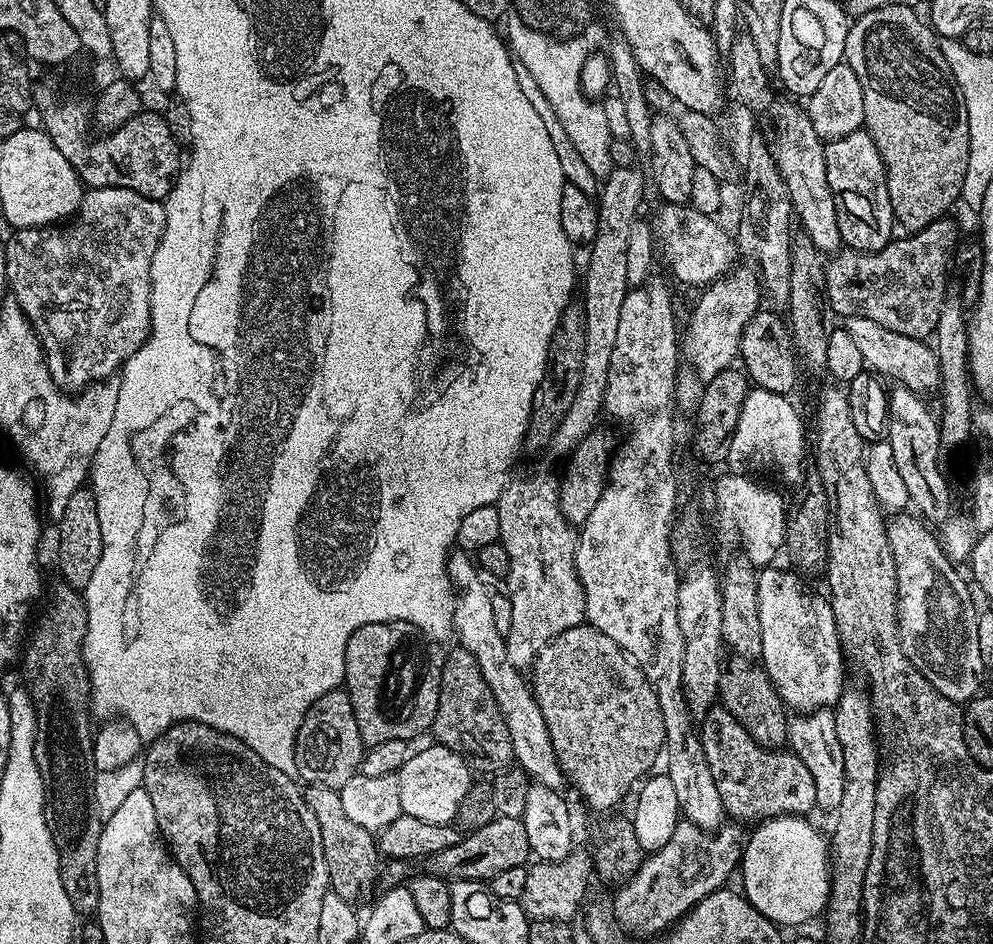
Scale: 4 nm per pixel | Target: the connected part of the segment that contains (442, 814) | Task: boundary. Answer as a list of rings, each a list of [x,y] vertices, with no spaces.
[[[429,744],[429,748],[424,748],[421,752],[413,751],[396,773],[402,813],[410,818],[422,818],[422,822],[427,824],[450,824],[455,821],[458,806],[462,806],[462,798],[466,798],[472,788],[474,777],[468,769],[469,761],[461,753],[450,750],[443,744]]]

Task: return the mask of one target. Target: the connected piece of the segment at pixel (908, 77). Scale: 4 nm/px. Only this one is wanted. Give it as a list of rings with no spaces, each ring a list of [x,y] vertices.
[[[886,5],[881,9],[870,10],[861,16],[855,17],[848,25],[846,34],[846,46],[844,47],[844,60],[858,74],[858,82],[862,82],[862,106],[864,107],[864,127],[863,131],[874,138],[874,146],[878,146],[878,154],[884,163],[884,173],[886,174],[886,186],[890,194],[890,206],[897,225],[900,224],[909,233],[920,232],[924,228],[931,228],[937,223],[936,220],[952,203],[961,199],[960,187],[963,186],[963,175],[966,174],[967,154],[968,154],[968,128],[967,112],[961,103],[960,93],[956,89],[956,84],[952,79],[950,67],[946,64],[940,49],[940,40],[932,31],[929,21],[923,15],[920,16],[915,7],[907,8],[906,5]]]

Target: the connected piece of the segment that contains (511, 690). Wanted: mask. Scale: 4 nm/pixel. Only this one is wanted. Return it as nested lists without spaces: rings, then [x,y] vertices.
[[[454,550],[449,553],[448,577],[463,592],[457,595],[457,608],[452,616],[455,637],[460,638],[459,647],[474,654],[474,662],[478,662],[478,670],[482,670],[482,678],[486,678],[486,686],[490,686],[494,702],[498,702],[506,730],[510,730],[510,746],[514,746],[515,763],[530,781],[557,790],[563,789],[566,777],[556,761],[554,742],[550,742],[550,730],[546,730],[546,718],[542,718],[542,710],[538,710],[538,702],[525,675],[510,662],[510,654],[506,654],[505,635],[499,632],[494,621],[492,591],[483,582],[484,578],[467,551]]]

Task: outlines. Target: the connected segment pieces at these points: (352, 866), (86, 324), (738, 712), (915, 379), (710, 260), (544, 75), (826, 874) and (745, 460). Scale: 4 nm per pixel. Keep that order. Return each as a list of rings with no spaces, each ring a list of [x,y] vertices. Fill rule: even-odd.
[[[313,784],[304,792],[304,800],[310,806],[310,810],[314,810],[314,818],[318,818],[318,830],[322,830],[322,854],[326,854],[326,870],[331,891],[336,892],[338,898],[346,898],[348,904],[355,905],[356,900],[371,894],[372,887],[376,884],[376,875],[380,872],[382,856],[378,851],[377,837],[373,833],[362,830],[362,826],[356,825],[350,819],[342,807],[342,798],[337,789]]]
[[[88,188],[84,193],[80,208],[70,222],[61,222],[46,228],[18,228],[12,237],[3,245],[6,250],[6,278],[10,282],[10,296],[18,302],[20,311],[36,331],[40,345],[44,347],[44,361],[48,364],[48,372],[56,387],[68,394],[79,394],[90,384],[106,380],[117,375],[128,361],[146,342],[150,330],[150,294],[152,279],[150,278],[150,262],[154,262],[154,250],[158,250],[158,242],[162,238],[162,230],[166,226],[164,205],[159,200],[151,200],[134,190],[125,188]]]
[[[733,655],[723,665],[718,700],[727,712],[734,714],[734,718],[742,722],[746,734],[750,734],[754,742],[758,742],[763,748],[780,750],[785,747],[790,712],[778,690],[772,685],[767,670],[759,663],[745,660],[743,656]]]
[[[850,316],[843,321],[842,328],[849,332],[861,354],[863,363],[873,373],[887,378],[892,382],[899,382],[912,392],[927,394],[936,392],[940,386],[939,358],[936,356],[935,347],[924,340],[915,340],[904,334],[898,334],[892,330],[886,330],[870,318]]]
[[[661,203],[654,221],[654,235],[659,247],[664,247],[672,272],[684,284],[695,290],[719,281],[733,271],[738,253],[733,237],[724,233],[719,219],[702,214],[698,209],[683,204]]]
[[[514,18],[509,19],[507,24],[506,42],[515,61],[533,75],[535,82],[542,89],[542,94],[545,94],[546,100],[553,107],[562,128],[569,135],[570,142],[577,147],[578,154],[584,159],[590,172],[597,180],[607,179],[614,167],[610,158],[613,137],[601,103],[585,96],[581,89],[582,69],[586,58],[592,55],[595,49],[593,46],[604,36],[603,30],[598,26],[599,23],[589,24],[579,36],[572,36],[568,40],[548,36]]]
[[[800,814],[776,816],[772,820],[759,823],[745,839],[738,865],[738,880],[744,883],[742,894],[766,919],[777,926],[784,924],[804,924],[821,915],[828,906],[830,879],[830,852],[827,847],[816,848],[816,828]]]
[[[751,387],[738,416],[738,430],[731,438],[725,463],[734,474],[756,474],[760,470],[774,470],[788,481],[796,482],[802,476],[804,458],[804,424],[799,412],[785,396],[765,388]]]

